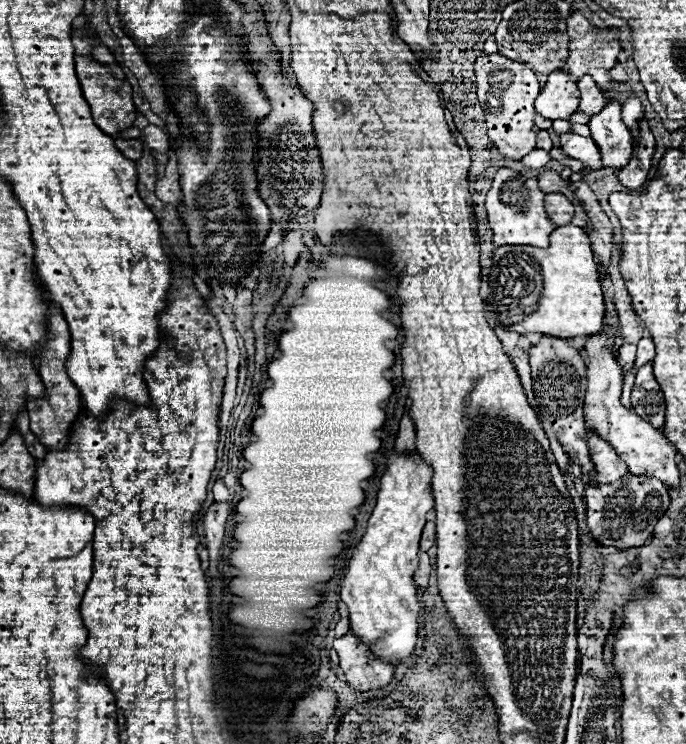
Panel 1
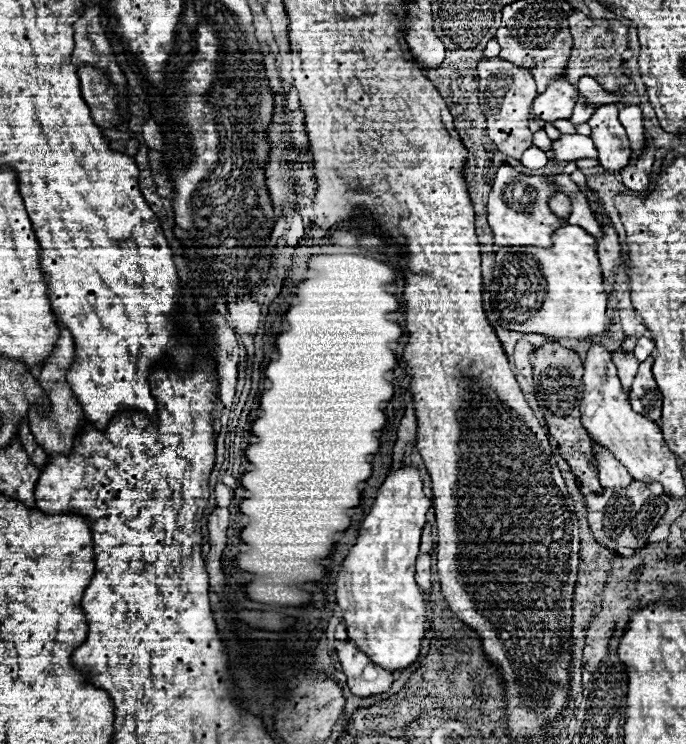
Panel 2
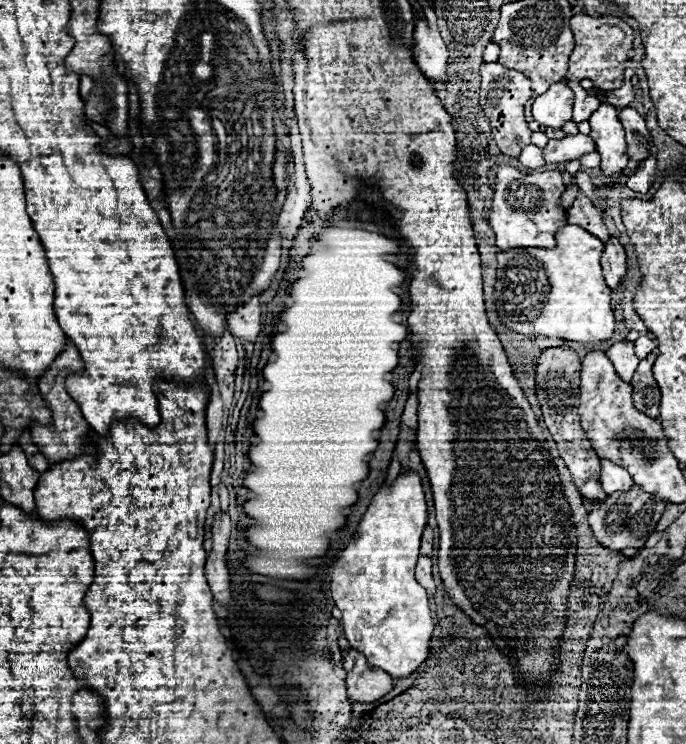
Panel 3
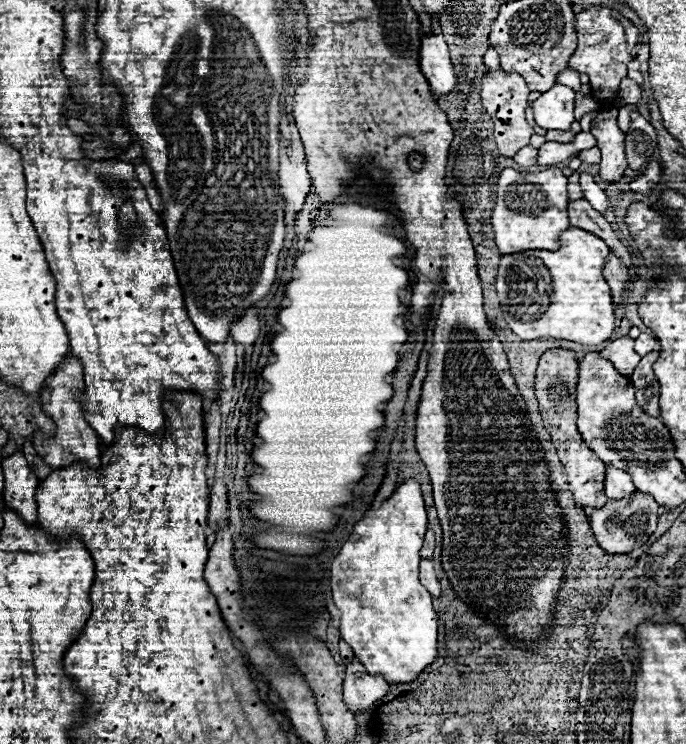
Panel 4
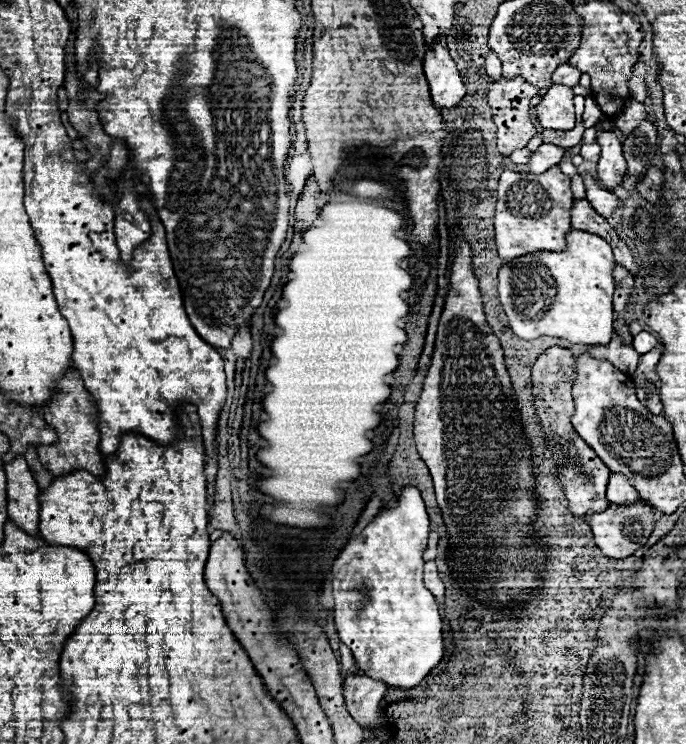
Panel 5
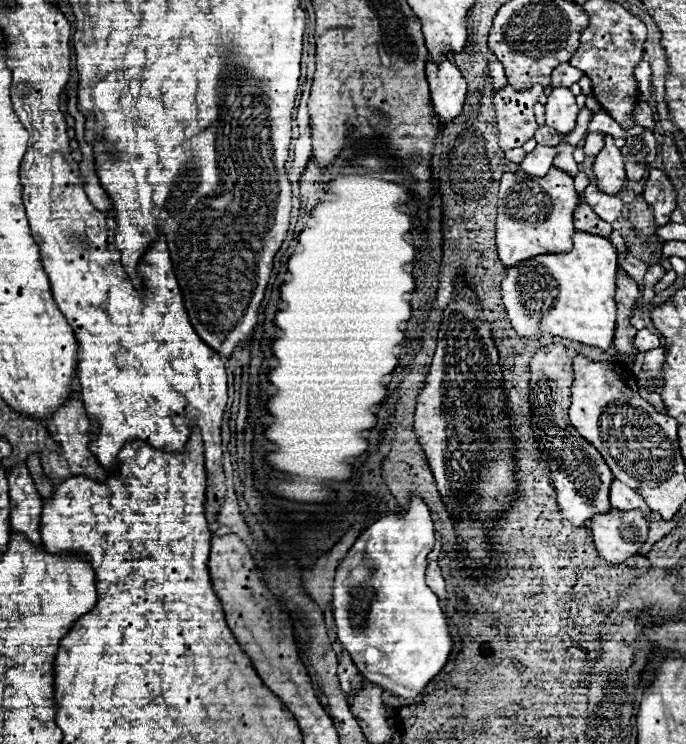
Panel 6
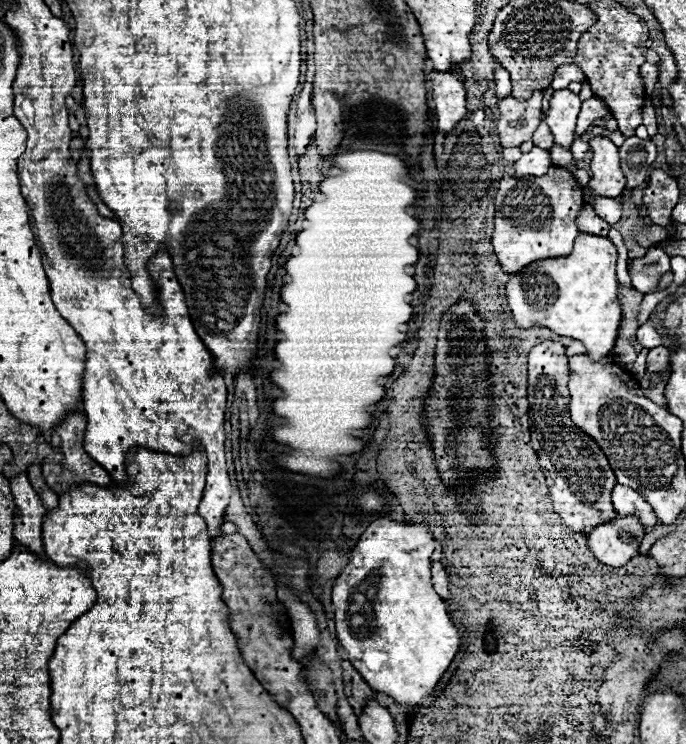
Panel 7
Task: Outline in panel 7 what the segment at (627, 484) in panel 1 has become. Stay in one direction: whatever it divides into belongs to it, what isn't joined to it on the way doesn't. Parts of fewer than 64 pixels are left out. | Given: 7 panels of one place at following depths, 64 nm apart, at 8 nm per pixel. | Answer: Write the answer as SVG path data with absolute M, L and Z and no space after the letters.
M616 516L608 524L596 526L588 534L588 548L596 560L608 566L624 566L638 554L644 528L636 516Z

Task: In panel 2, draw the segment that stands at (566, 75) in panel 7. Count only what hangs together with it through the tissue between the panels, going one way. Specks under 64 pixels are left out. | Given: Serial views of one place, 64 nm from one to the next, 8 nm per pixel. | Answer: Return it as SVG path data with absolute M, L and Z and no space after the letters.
M578 96L578 102L574 107L571 118L569 119L574 125L588 122L594 113L592 104L584 104L584 96Z

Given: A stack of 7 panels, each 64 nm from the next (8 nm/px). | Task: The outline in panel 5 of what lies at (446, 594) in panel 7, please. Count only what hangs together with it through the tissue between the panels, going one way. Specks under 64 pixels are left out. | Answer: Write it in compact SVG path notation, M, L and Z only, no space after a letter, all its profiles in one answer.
M430 560L424 564L424 584L426 588L436 596L436 598L442 598L444 596L444 582L440 580L438 576L438 570L436 570L436 562Z

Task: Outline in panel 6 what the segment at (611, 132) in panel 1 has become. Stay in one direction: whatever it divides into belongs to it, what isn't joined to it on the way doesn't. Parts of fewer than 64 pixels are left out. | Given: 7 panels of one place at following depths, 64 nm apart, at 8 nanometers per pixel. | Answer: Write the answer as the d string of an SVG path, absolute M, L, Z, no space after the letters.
M612 136L604 138L604 148L598 152L592 170L596 174L596 186L600 192L616 196L622 190L626 182L624 162L622 162L620 148L614 144Z

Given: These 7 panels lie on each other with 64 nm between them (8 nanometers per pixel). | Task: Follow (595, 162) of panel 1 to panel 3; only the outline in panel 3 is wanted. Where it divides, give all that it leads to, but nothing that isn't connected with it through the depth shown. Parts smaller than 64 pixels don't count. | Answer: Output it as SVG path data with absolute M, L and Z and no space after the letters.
M576 134L576 136L566 136L562 140L550 140L546 148L542 148L542 154L548 164L560 164L560 162L578 160L580 156L594 150L596 150L596 144L590 136Z

